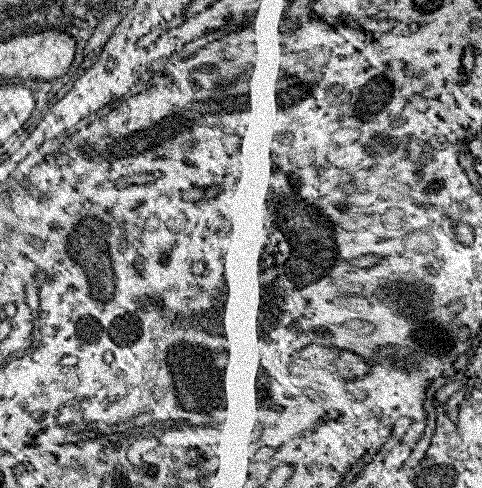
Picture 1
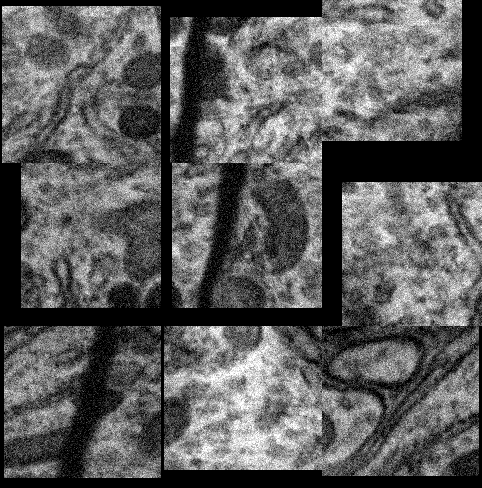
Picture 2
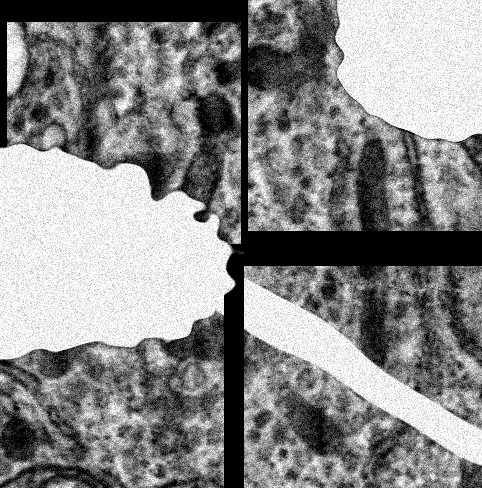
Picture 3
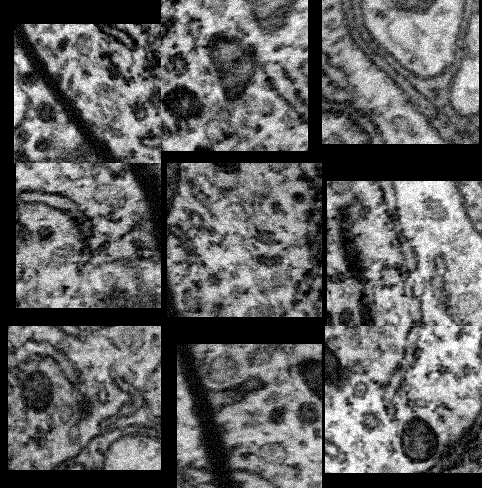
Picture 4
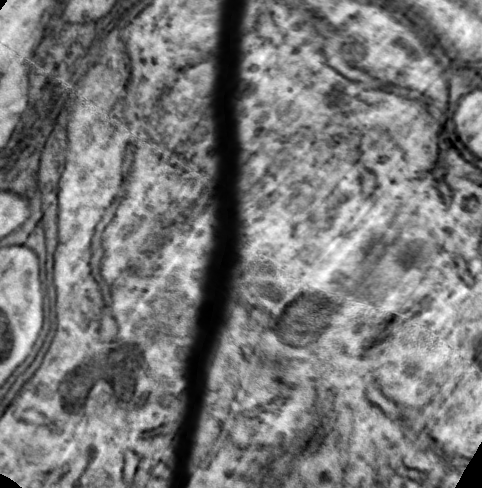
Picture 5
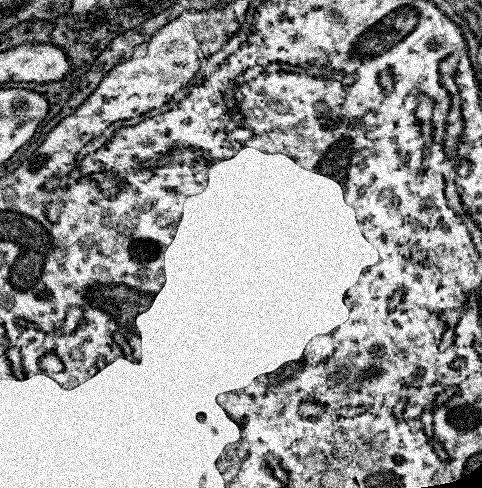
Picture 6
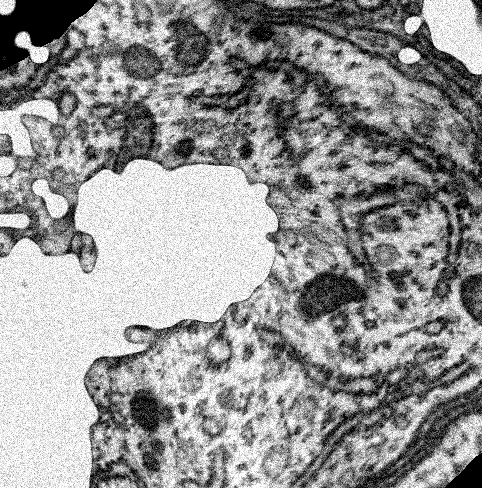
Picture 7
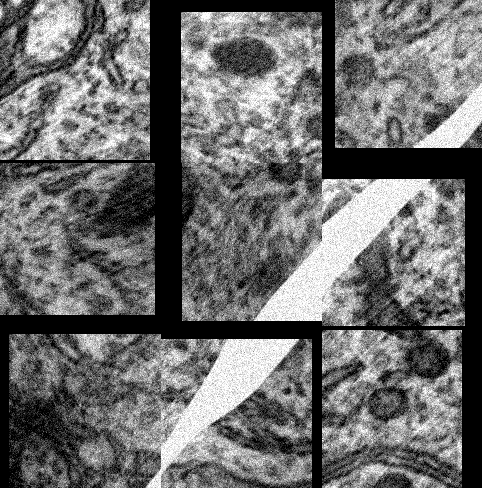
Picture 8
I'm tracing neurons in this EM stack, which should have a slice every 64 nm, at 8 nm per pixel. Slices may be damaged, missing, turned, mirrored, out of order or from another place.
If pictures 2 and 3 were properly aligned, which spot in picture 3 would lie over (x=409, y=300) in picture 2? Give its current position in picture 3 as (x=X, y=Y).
(x=123, y=423)

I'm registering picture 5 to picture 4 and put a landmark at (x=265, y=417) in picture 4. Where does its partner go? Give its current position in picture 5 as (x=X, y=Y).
(x=280, y=103)

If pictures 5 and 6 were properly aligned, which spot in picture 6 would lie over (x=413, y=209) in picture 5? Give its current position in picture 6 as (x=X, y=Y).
(x=412, y=336)

